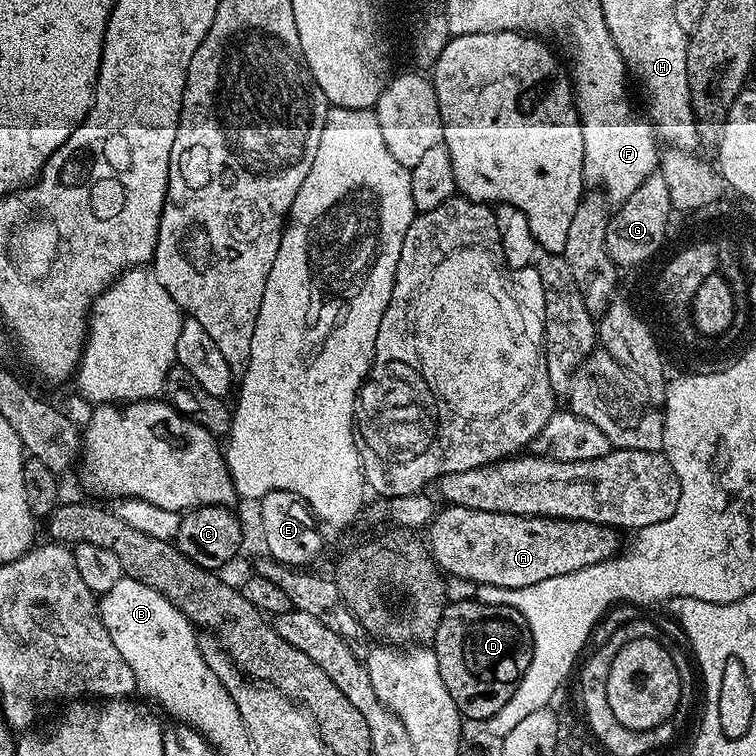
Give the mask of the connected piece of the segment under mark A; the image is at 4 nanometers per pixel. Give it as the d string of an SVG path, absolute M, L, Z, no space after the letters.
M457 504L444 506L427 525L426 543L441 572L489 588L525 588L558 574L570 574L586 566L600 564L621 551L621 533L617 529L585 520L561 520L546 516L515 516L486 510L470 510Z

